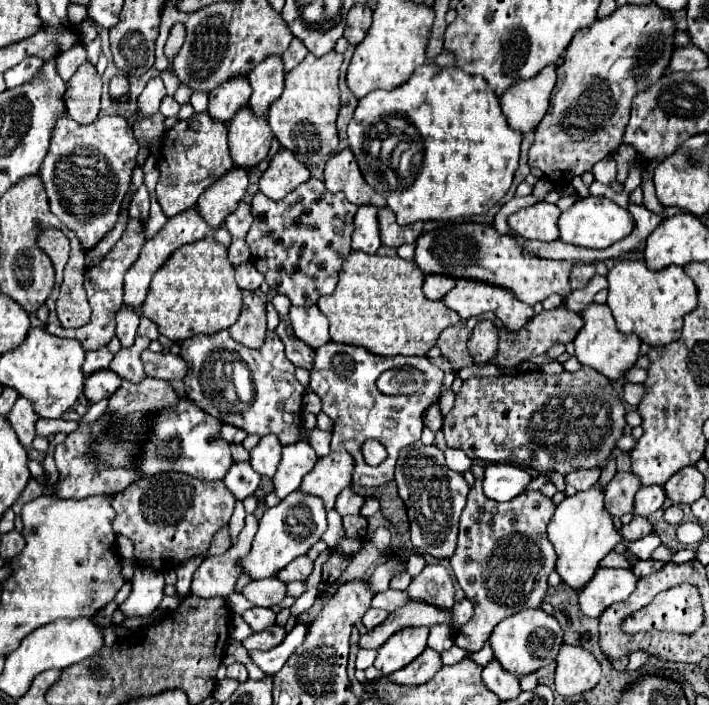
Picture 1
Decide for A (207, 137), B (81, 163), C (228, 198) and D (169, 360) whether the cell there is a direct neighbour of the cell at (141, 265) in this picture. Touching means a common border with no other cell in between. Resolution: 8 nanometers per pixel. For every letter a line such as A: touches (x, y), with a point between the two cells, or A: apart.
A: touches (181, 212)
B: apart
C: touches (203, 219)
D: apart

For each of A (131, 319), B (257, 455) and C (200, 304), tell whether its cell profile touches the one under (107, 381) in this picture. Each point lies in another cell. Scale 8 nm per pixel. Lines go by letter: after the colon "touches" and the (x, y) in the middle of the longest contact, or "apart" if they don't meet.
A: apart
B: apart
C: apart

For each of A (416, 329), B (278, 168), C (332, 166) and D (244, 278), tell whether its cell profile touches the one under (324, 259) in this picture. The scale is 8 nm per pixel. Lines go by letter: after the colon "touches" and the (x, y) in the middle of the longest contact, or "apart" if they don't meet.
A: touches (337, 280)
B: touches (286, 195)
C: touches (339, 192)
D: touches (258, 269)

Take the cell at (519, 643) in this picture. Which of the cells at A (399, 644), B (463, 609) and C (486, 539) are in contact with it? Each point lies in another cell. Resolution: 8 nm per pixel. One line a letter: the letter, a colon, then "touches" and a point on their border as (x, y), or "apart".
A: apart
B: apart
C: touches (509, 616)

